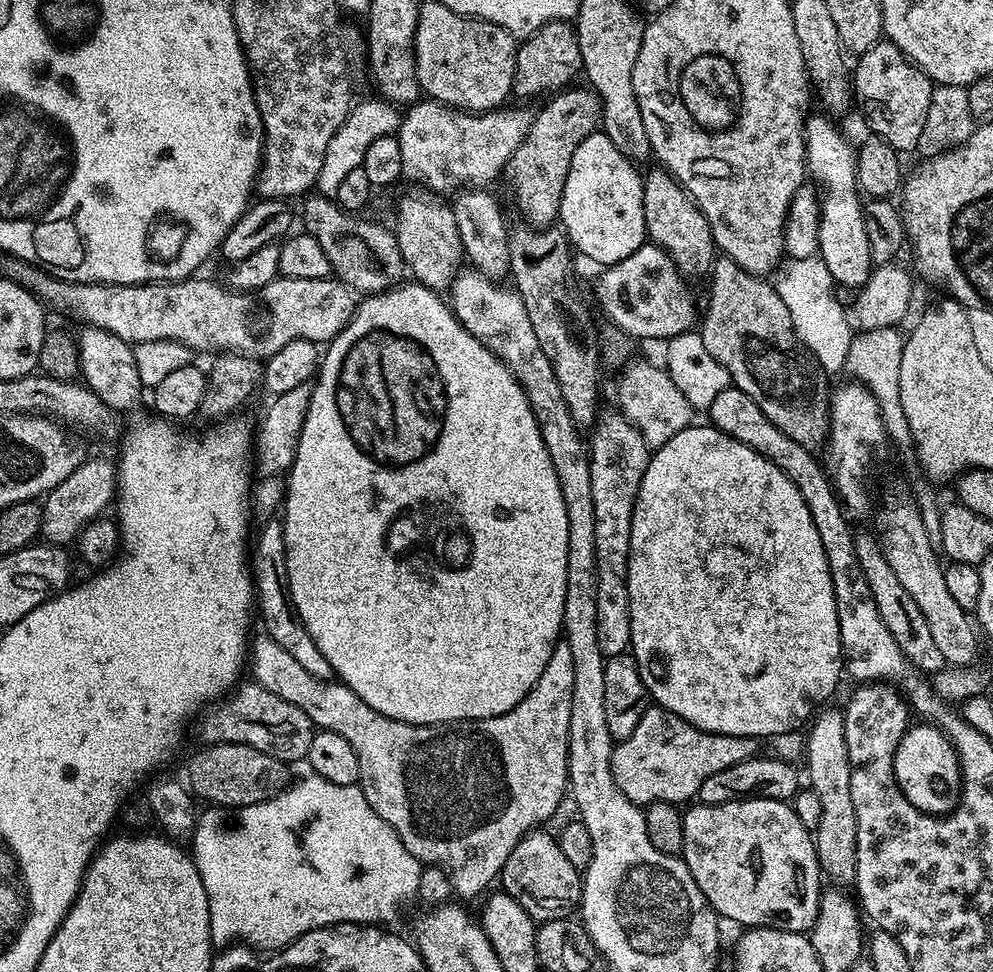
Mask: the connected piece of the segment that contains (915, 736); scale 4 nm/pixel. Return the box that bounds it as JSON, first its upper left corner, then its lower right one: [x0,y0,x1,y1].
[893,722,960,817]

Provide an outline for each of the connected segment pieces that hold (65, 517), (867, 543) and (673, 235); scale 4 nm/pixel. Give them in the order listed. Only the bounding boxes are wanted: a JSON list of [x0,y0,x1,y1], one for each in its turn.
[[40,459,118,546],[854,532,946,674],[642,167,718,277]]

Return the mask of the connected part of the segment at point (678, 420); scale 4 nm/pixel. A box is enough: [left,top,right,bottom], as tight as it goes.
[615,360,694,450]

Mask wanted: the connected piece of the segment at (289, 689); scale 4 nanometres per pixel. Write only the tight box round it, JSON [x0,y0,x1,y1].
[250,634,574,901]

